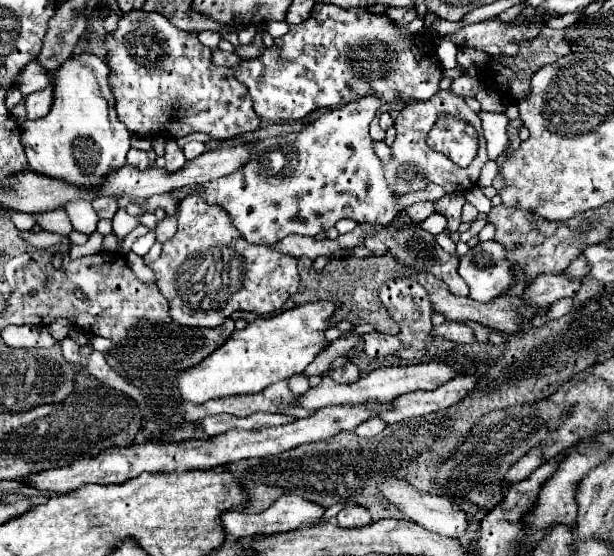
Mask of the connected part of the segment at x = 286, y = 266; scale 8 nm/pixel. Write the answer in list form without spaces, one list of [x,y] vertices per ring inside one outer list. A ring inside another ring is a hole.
[[[190,194],[178,206],[178,232],[170,242],[164,244],[162,254],[150,264],[156,284],[164,298],[170,304],[170,316],[182,326],[198,326],[212,328],[220,326],[232,312],[246,310],[258,316],[274,314],[284,306],[284,302],[298,288],[298,268],[296,258],[284,256],[270,246],[256,246],[244,242],[236,228],[228,222],[228,214],[218,206],[208,206],[204,198]]]

